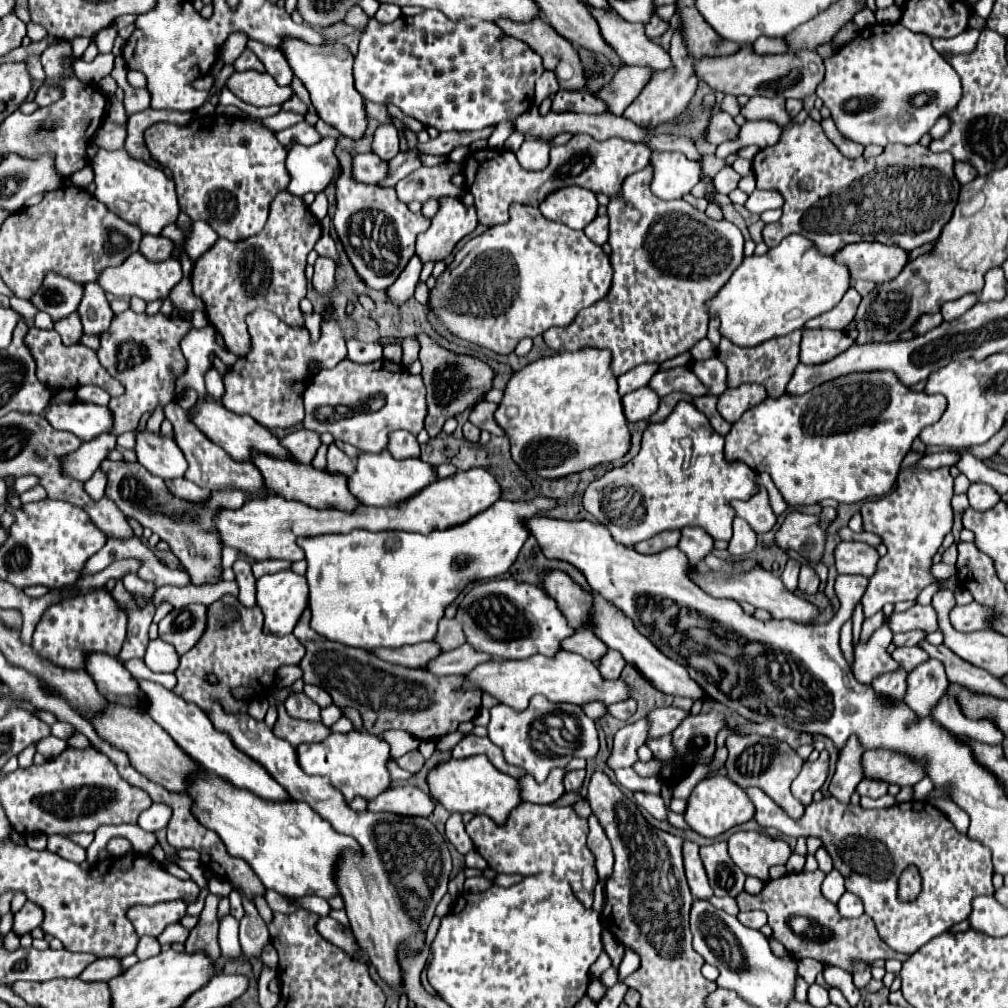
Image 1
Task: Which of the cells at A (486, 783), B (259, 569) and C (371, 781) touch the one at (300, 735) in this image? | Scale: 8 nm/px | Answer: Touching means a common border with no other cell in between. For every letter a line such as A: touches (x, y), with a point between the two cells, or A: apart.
A: apart
B: apart
C: touches (313, 742)

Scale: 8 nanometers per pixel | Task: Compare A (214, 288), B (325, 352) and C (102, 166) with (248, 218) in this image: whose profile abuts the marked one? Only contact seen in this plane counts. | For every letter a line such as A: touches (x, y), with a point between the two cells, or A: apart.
A: touches (263, 225)
B: apart
C: touches (176, 194)

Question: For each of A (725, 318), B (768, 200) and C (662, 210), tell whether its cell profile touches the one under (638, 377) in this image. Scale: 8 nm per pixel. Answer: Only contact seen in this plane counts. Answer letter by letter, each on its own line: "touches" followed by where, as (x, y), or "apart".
A: apart
B: apart
C: touches (637, 367)

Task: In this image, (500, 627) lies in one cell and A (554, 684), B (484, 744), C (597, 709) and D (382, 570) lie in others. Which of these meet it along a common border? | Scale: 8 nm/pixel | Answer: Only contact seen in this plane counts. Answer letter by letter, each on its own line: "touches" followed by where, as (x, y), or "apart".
A: touches (547, 655)
B: apart
C: apart
D: touches (480, 581)

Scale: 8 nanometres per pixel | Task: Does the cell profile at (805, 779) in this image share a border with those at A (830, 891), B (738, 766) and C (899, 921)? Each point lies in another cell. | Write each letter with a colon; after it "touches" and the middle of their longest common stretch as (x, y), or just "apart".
A: apart
B: touches (790, 787)
C: touches (827, 769)

